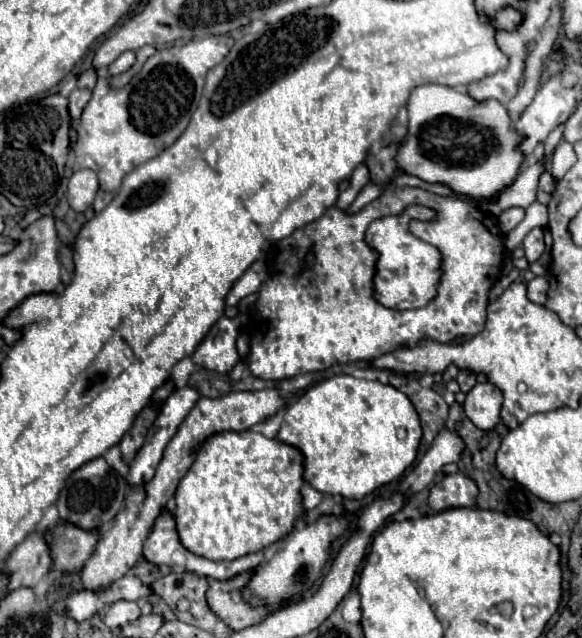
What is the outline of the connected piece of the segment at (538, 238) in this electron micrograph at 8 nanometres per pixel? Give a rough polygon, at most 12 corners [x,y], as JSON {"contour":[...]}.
{"contour":[[534,228],[524,238],[526,260],[534,262],[544,252],[542,228]]}

